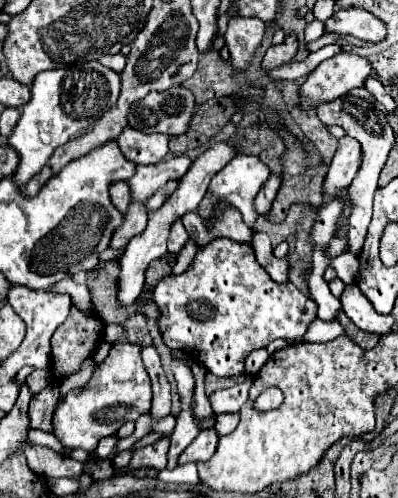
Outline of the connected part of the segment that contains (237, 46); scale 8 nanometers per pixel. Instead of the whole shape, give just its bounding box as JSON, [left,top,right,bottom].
[224,18,264,72]

